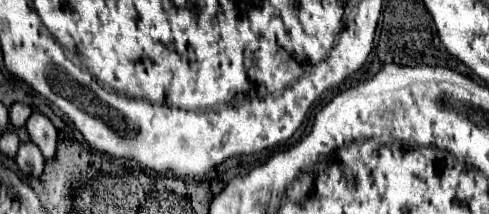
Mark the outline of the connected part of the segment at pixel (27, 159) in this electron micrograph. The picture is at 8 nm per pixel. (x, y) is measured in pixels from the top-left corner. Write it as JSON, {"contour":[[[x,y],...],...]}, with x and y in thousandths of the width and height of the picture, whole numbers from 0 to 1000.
{"contour":[[[65,664],[41,673],[33,766],[37,766],[41,804],[57,832],[82,832],[90,804],[90,729],[78,710],[74,673],[65,673]]]}

